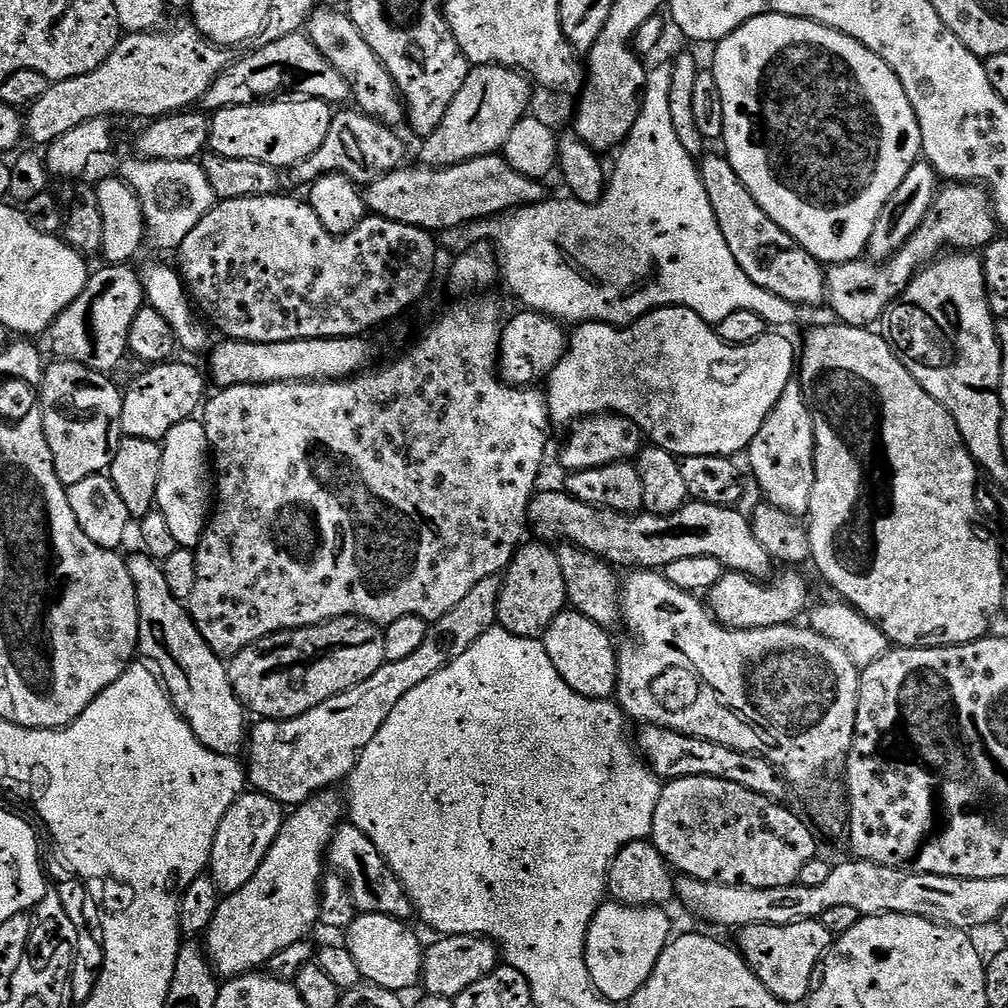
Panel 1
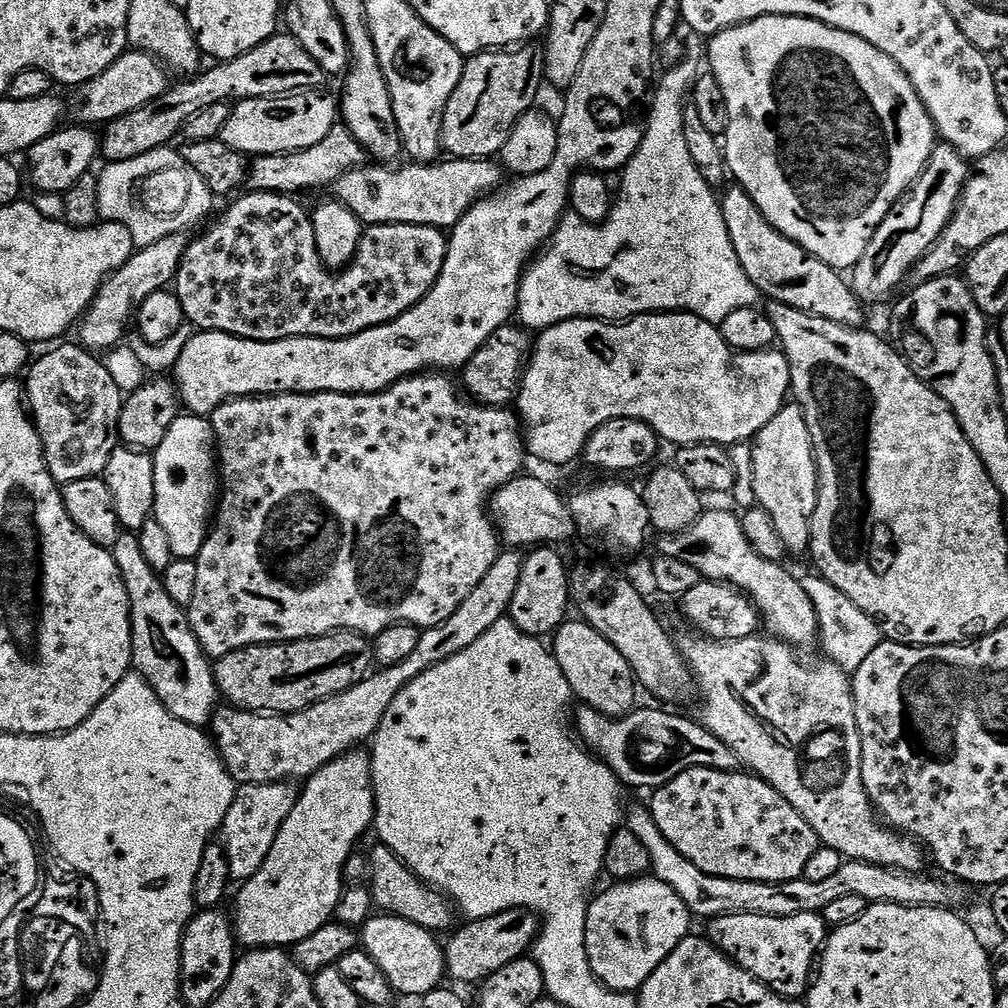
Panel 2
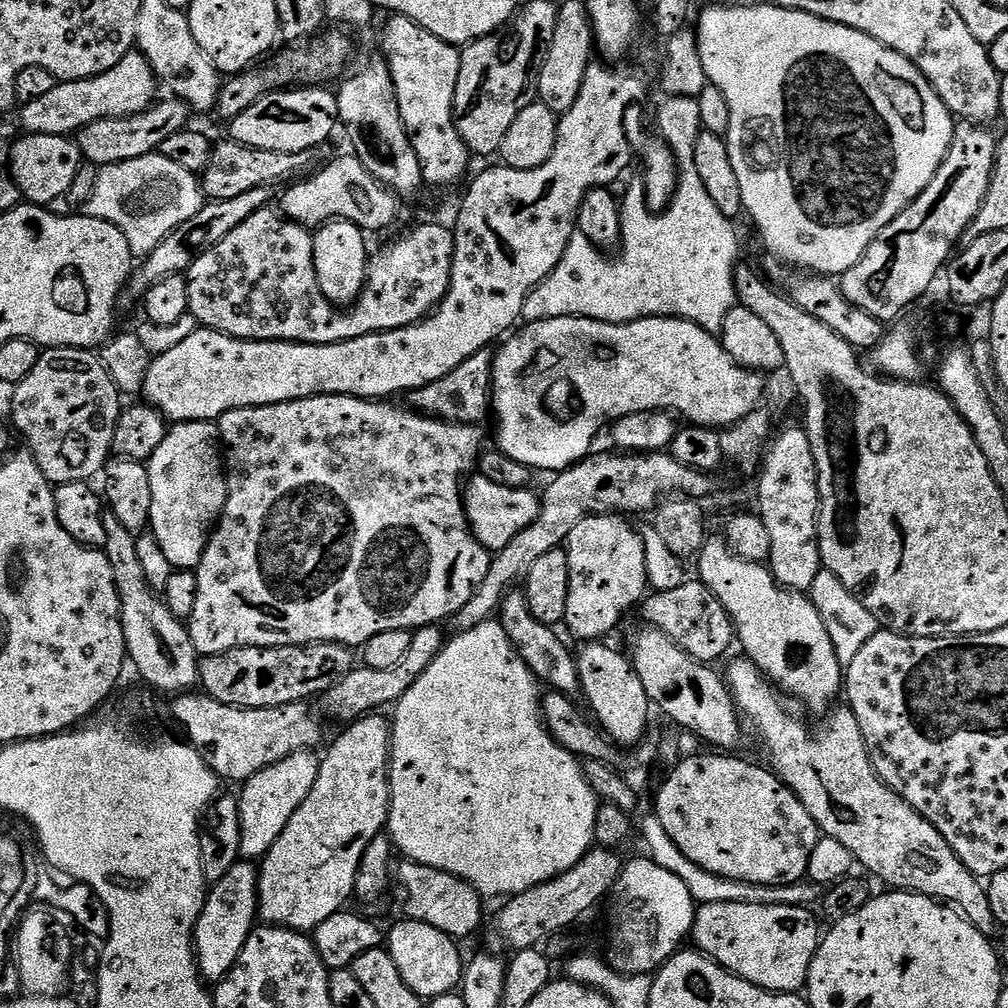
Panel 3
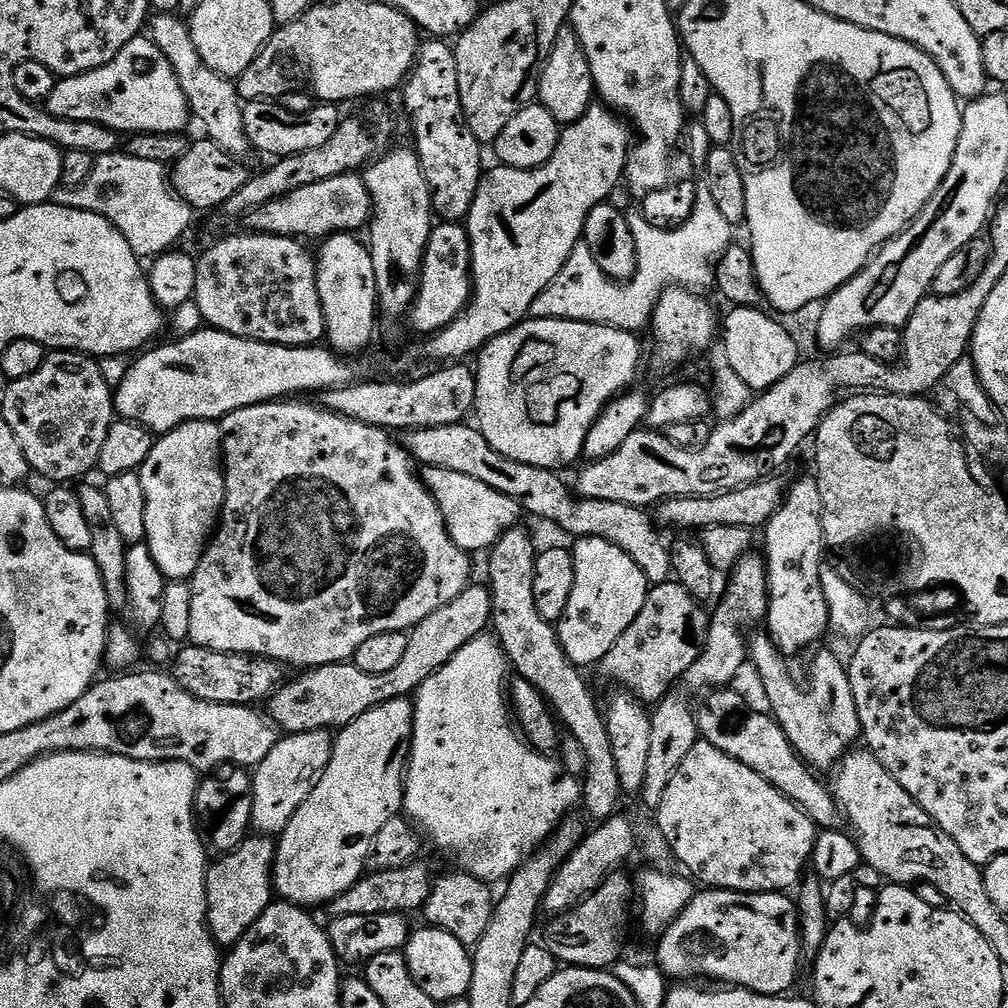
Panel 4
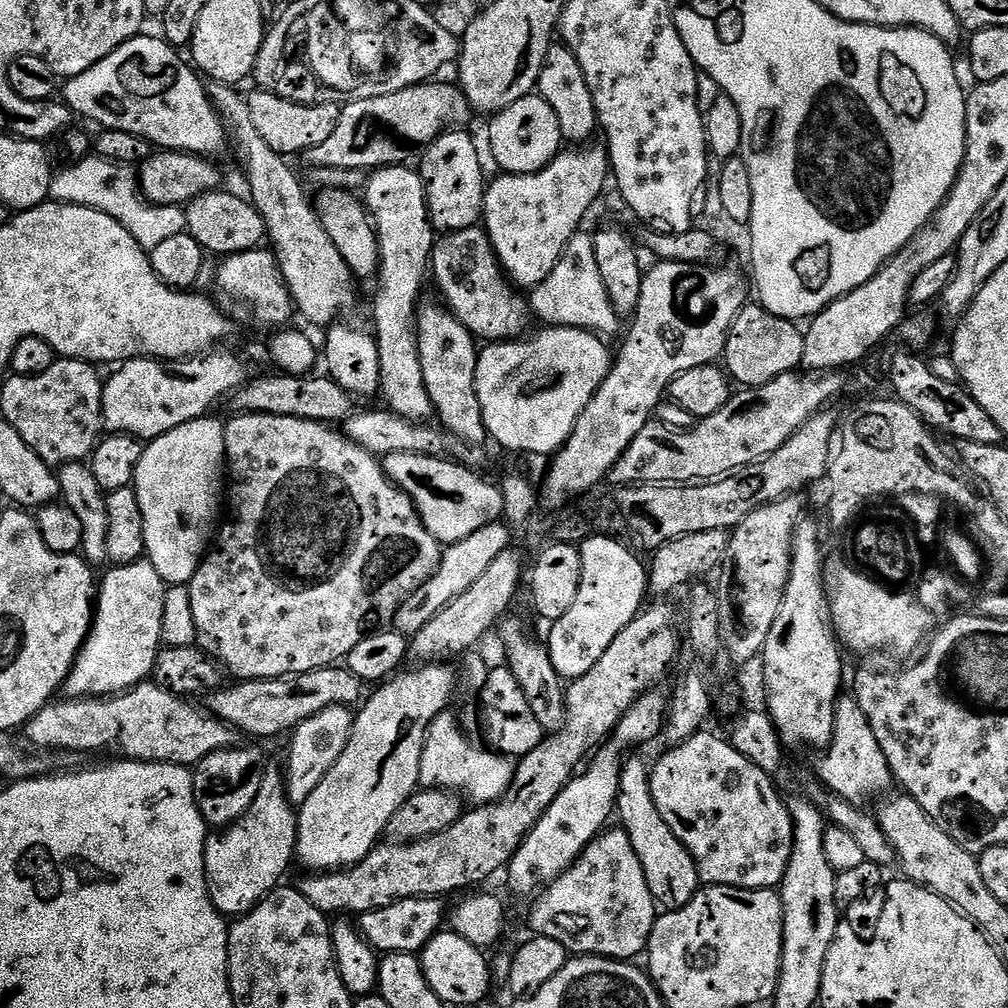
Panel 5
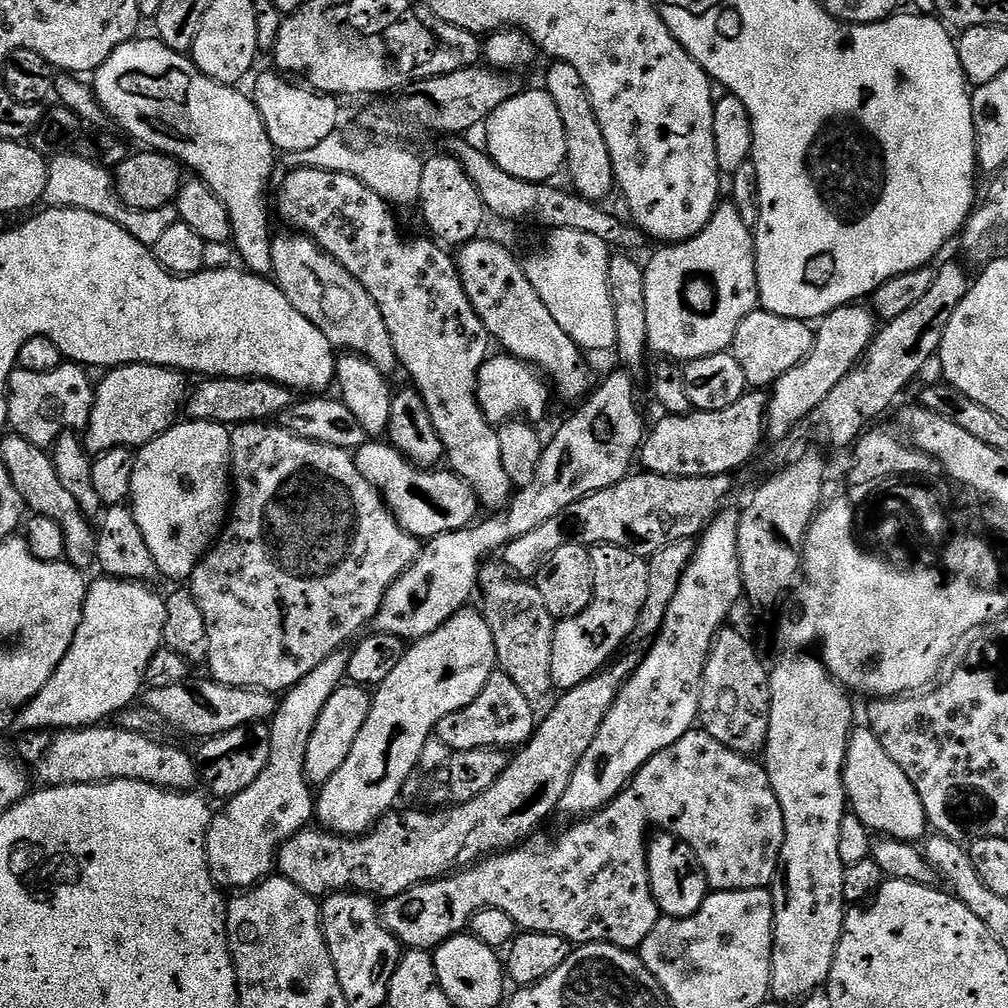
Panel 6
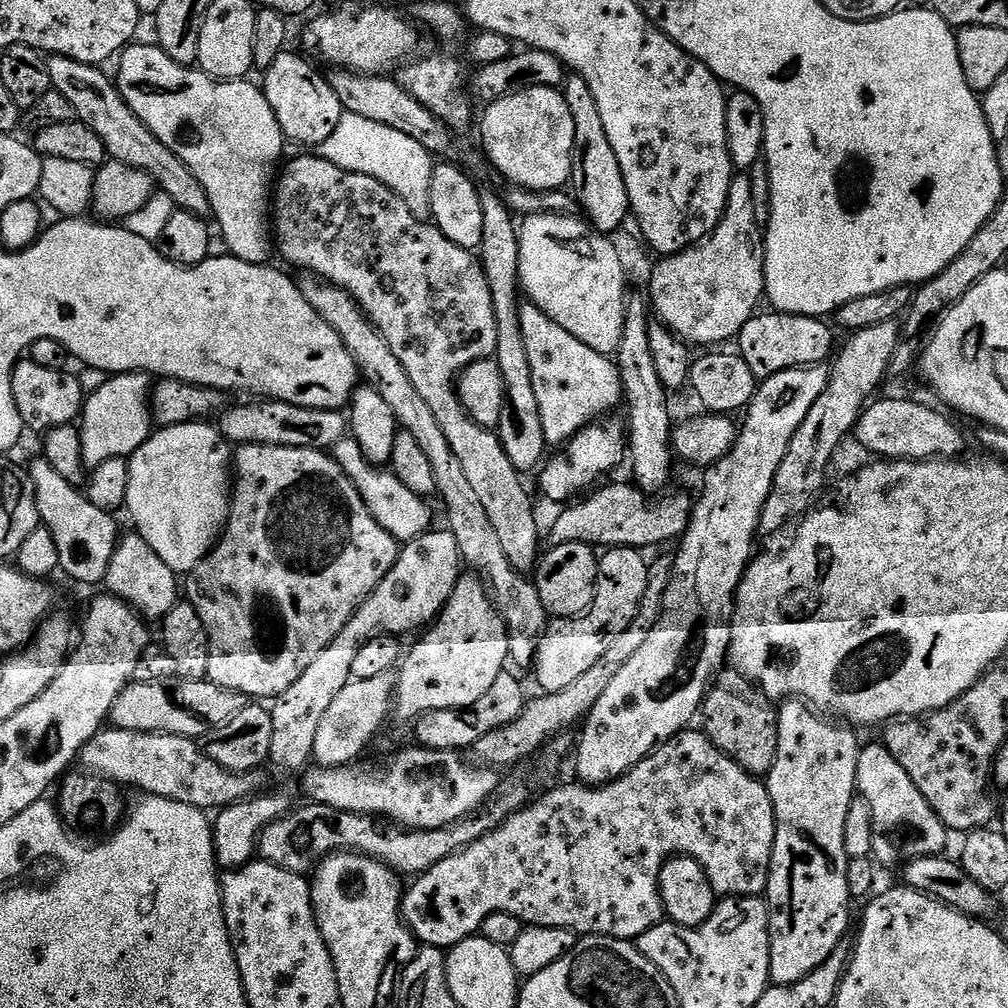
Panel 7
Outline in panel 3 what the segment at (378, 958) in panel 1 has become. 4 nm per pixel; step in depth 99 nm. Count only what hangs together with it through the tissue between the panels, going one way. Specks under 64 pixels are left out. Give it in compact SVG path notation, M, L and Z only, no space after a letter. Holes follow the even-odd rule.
M407 918L401 921L389 932L387 929L386 947L390 958L394 958L394 966L398 966L398 974L402 974L402 982L406 982L406 986L410 986L414 994L425 998L457 991L466 967L465 961L460 961L461 945L452 937L442 934L442 930L426 926L426 922Z

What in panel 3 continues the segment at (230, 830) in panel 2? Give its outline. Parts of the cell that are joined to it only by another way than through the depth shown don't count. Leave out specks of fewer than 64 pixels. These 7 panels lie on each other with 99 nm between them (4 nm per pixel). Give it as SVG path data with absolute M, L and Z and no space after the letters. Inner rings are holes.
M315 751L292 752L274 766L266 766L254 778L243 781L240 802L240 855L245 861L259 861L278 842L278 834L286 830L286 822L294 818L294 810L306 802L314 782L318 782L321 757Z

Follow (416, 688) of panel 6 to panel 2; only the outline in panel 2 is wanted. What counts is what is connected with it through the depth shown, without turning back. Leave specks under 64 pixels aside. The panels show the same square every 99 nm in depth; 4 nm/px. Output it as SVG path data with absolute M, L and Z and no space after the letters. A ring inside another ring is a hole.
M364 750L346 752L307 777L262 870L239 885L234 927L245 949L291 949L335 917L344 888L344 863L357 851L360 835L373 827L376 813L372 762L367 751L360 751Z

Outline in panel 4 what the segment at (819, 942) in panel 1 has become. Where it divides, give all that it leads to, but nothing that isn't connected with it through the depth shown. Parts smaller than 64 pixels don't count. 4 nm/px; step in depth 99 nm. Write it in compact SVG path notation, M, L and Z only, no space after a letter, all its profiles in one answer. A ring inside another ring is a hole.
M700 891L659 937L655 963L665 977L688 982L696 978L692 976L705 976L705 981L749 988L763 996L791 993L802 961L797 901L783 892Z

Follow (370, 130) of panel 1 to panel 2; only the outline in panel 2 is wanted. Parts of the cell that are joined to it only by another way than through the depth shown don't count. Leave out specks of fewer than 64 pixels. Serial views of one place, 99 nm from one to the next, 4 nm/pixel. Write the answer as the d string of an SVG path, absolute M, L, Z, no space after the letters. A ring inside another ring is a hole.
M337 122L318 142L318 146L310 146L306 150L297 152L283 152L269 156L257 156L248 164L246 184L254 192L279 192L282 196L295 197L296 192L312 192L315 188L331 189L336 181L355 168L363 168L366 164L364 147L350 134L350 130L343 123Z

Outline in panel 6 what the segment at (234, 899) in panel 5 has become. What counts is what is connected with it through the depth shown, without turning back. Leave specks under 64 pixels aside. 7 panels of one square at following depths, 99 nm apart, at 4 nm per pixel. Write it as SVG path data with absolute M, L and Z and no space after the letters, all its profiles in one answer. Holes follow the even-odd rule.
M338 650L334 654L330 654L326 658L326 662L322 662L322 666L314 666L314 670L310 670L310 674L306 674L306 678L302 678L302 682L298 682L293 688L283 693L282 699L276 705L276 712L272 715L268 724L270 730L270 759L266 762L266 770L262 770L262 774L258 774L258 778L254 778L254 782L250 786L246 786L246 790L242 790L242 794L232 797L223 805L224 812L217 811L212 817L210 826L208 827L208 837L206 838L206 854L208 855L208 869L212 875L212 880L224 890L247 890L253 888L255 884L262 880L267 880L273 875L276 868L276 856L280 852L280 847L291 838L294 834L298 834L303 828L309 827L314 820L314 792L308 783L308 775L306 774L306 749L310 746L310 734L314 734L314 726L318 726L318 718L322 714L322 710L326 706L326 702L330 702L330 698L345 683L348 674L348 655L344 650Z

